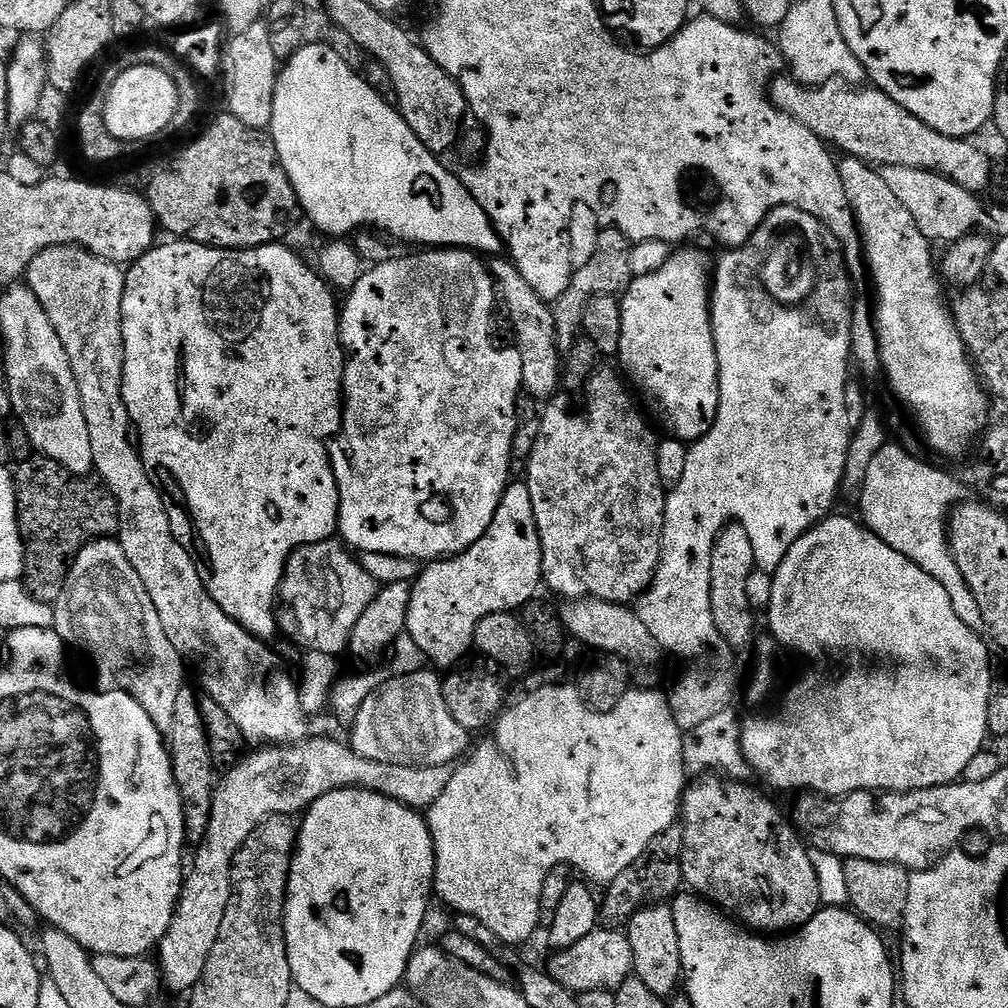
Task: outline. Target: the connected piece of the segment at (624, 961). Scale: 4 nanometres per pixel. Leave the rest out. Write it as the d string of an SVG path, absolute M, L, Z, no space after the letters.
M612 926L597 927L596 931L586 934L582 942L574 942L574 946L557 951L555 955L546 965L546 971L573 994L603 988L615 990L633 975L630 942L623 931Z

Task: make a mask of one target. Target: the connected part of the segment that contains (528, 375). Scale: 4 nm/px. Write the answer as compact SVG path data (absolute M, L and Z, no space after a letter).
M493 259L490 271L492 279L496 282L499 303L512 319L512 332L516 335L515 347L519 348L522 354L523 391L537 402L547 402L557 395L562 384L562 353L559 344L556 343L556 319L552 316L552 309L542 298L538 298L538 294L534 294L533 288L526 283L526 278L522 278L522 274L518 274L518 270L512 265L511 259Z

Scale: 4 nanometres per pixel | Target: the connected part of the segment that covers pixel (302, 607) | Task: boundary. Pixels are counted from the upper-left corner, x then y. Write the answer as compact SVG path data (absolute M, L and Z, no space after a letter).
M331 539L317 544L306 544L292 554L292 557L288 559L288 565L284 568L284 577L278 593L278 620L284 623L285 634L298 647L308 652L321 652L339 657L340 652L342 654L348 652L350 634L354 626L358 626L358 618L366 614L366 606L374 602L377 591L376 580L370 578L370 574L366 574L359 559L343 543Z

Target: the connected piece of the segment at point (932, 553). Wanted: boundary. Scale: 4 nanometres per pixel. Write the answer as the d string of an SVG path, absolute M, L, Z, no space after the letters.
M889 442L884 445L882 450L878 450L878 454L874 454L874 462L870 462L870 470L866 470L864 487L859 493L859 496L861 495L861 514L859 513L859 515L866 527L878 538L882 538L882 542L886 542L886 546L890 546L894 550L898 550L898 554L910 558L910 562L914 562L922 570L926 570L926 574L930 574L930 578L934 578L934 582L938 582L942 586L942 590L946 594L950 594L950 603L954 605L954 614L958 614L958 618L962 618L962 622L966 622L966 626L970 626L970 630L983 633L985 631L984 615L982 610L978 610L978 602L974 598L970 586L966 586L966 578L962 578L962 574L958 570L958 562L954 562L952 549L948 543L950 513L965 499L966 488L961 481L960 484L950 473L943 472L942 469L935 468L934 465L927 464L926 461L919 460L916 456L911 456L906 449L899 448L895 442Z

